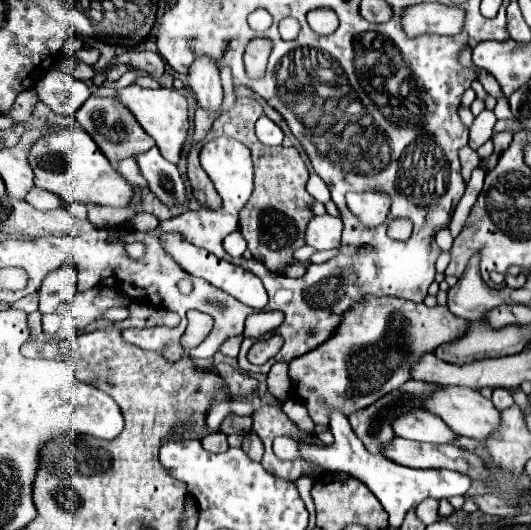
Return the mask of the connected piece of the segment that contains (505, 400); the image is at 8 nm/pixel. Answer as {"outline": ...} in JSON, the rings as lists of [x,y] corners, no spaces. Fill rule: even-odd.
{"outline":[[[494,389],[492,403],[494,403],[494,407],[496,407],[498,411],[504,411],[504,409],[508,409],[508,407],[512,407],[512,405],[514,405],[512,395],[510,395],[510,391],[508,391],[508,389]]]}

